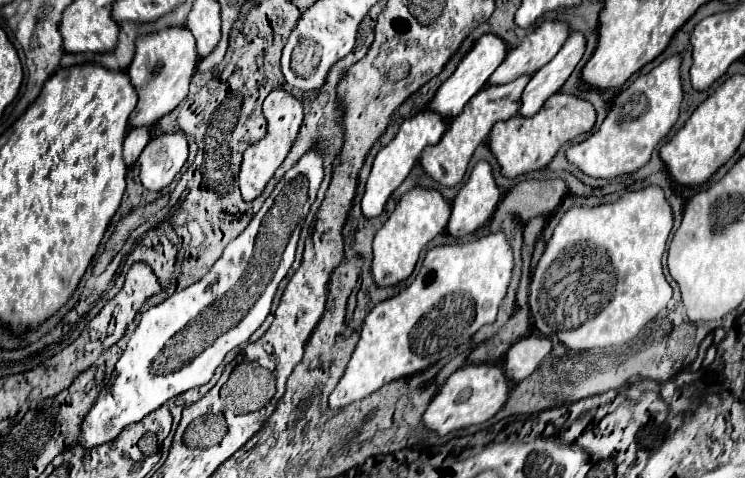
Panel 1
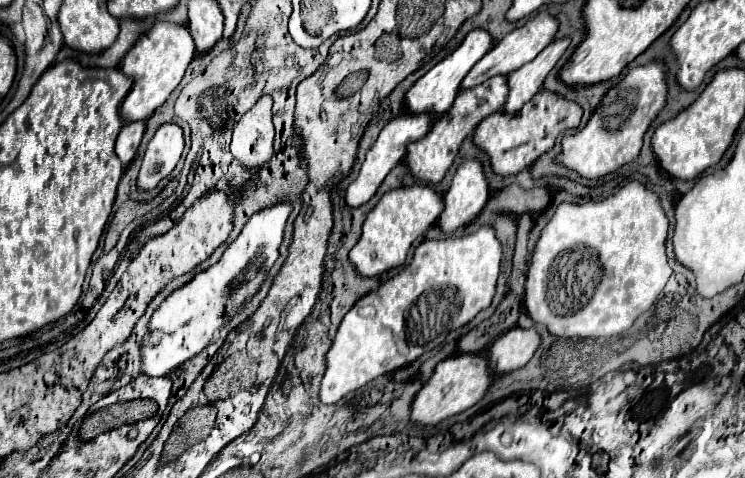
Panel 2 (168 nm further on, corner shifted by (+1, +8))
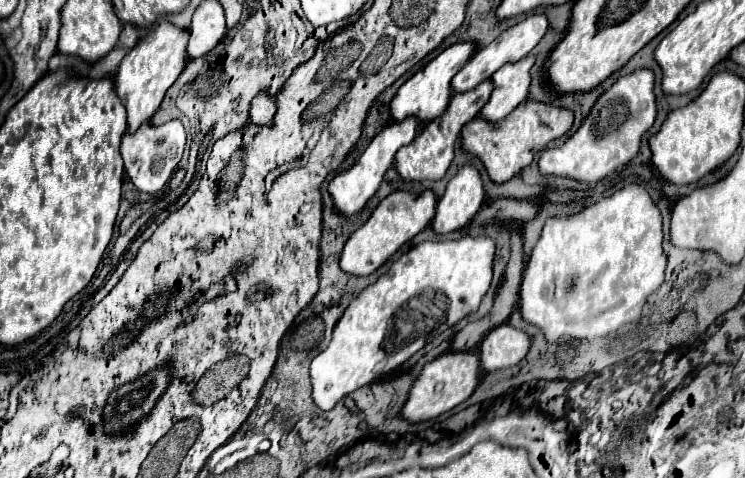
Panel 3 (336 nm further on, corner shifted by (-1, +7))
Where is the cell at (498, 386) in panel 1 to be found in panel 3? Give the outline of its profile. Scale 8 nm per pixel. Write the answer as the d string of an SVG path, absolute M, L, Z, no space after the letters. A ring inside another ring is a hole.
M446 352L428 362L414 382L408 402L402 408L402 418L410 422L424 422L450 412L464 400L468 400L480 382L480 360L474 352Z

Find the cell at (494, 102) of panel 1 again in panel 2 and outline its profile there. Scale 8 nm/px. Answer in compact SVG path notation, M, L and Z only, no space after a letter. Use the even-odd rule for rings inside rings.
M496 75L488 81L484 81L482 85L478 87L472 87L472 89L464 89L458 93L452 109L448 109L448 113L444 113L430 129L430 133L426 133L420 141L414 141L412 145L408 145L408 153L406 153L406 163L408 163L408 169L410 173L416 177L416 179L422 179L422 181L428 181L428 183L440 183L446 175L446 171L450 169L462 141L476 129L476 125L502 109L504 101L506 101L506 95L508 95L508 85L506 85L506 75Z

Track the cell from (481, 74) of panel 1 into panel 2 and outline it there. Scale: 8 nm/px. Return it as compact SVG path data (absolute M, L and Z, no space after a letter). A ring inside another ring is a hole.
M476 29L476 31L468 33L456 51L452 51L448 57L444 57L440 63L436 63L426 75L422 75L406 91L408 111L410 113L430 113L432 117L440 117L442 113L446 113L452 107L452 103L454 103L454 99L458 95L462 79L474 67L474 63L480 61L490 51L490 47L492 47L492 39L488 37L488 33L484 33L484 29Z

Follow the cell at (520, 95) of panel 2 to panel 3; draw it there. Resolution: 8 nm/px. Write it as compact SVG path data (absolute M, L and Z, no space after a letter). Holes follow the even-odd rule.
M526 56L514 64L502 66L494 76L494 92L488 100L488 104L482 108L480 116L498 122L500 118L506 118L520 102L528 98L528 86L532 82L530 68L534 66L536 56Z

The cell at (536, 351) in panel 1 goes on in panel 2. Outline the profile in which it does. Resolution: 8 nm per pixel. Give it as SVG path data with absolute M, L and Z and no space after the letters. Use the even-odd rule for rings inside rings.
M512 327L508 333L502 333L490 345L488 351L490 369L494 373L508 373L524 367L538 349L538 343L540 343L540 335L536 333L536 329Z

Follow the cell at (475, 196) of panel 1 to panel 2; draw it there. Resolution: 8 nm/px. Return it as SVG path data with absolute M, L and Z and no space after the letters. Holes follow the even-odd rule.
M464 161L456 169L452 185L444 195L444 211L438 217L440 229L444 233L452 233L458 227L472 223L486 205L488 197L490 189L480 161Z

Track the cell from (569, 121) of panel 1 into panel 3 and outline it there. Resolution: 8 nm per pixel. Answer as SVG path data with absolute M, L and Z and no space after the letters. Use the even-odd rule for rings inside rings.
M526 100L500 122L488 122L484 118L474 118L472 122L468 122L462 128L462 148L484 162L494 182L508 182L510 178L514 178L526 166L532 164L536 152L544 150L552 140L566 134L572 128L572 124L574 124L572 110Z

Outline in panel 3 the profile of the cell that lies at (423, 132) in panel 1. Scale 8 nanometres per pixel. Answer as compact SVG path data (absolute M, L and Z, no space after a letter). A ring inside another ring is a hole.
M410 116L410 118L402 120L402 122L392 122L390 126L386 126L386 128L368 144L368 148L364 150L364 154L358 158L358 162L356 162L350 170L338 174L338 176L328 184L328 190L330 190L332 198L334 198L334 204L336 204L336 208L338 208L342 214L348 214L348 216L350 216L350 214L356 214L356 212L362 210L362 206L376 194L376 190L378 190L378 186L380 186L380 182L382 182L386 170L394 164L396 152L398 152L402 146L408 146L408 144L416 138L416 132L418 132L418 120L416 120L414 116Z

